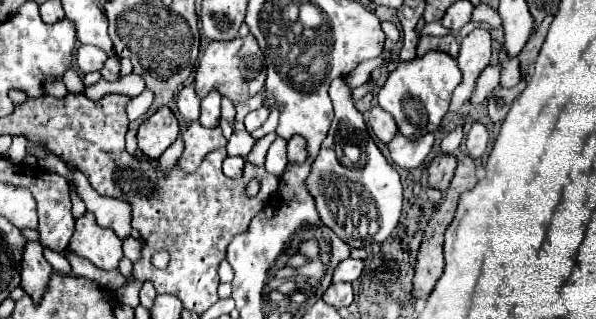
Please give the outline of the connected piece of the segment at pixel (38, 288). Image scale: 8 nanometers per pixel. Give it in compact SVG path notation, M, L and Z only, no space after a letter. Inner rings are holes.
M29 241L23 253L23 265L21 265L21 287L27 295L31 295L33 303L39 303L43 295L47 293L49 279L53 273L53 267L43 257L43 249L39 243Z

